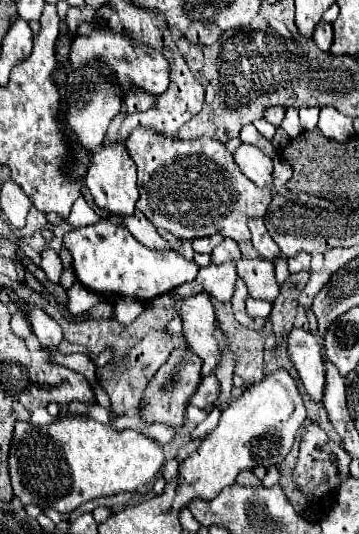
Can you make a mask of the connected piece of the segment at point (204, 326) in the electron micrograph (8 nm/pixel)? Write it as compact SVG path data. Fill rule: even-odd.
M174 291L172 293L166 293L158 296L150 302L150 306L153 308L163 307L166 309L172 309L172 311L178 311L180 319L182 319L182 335L184 335L184 341L188 343L188 347L200 355L204 359L204 365L202 365L202 375L212 375L214 369L218 367L220 363L220 343L216 339L216 329L218 329L218 319L216 319L216 311L214 311L214 305L212 305L212 299L208 297L208 293L200 291L196 295L190 295L190 297L178 297Z

